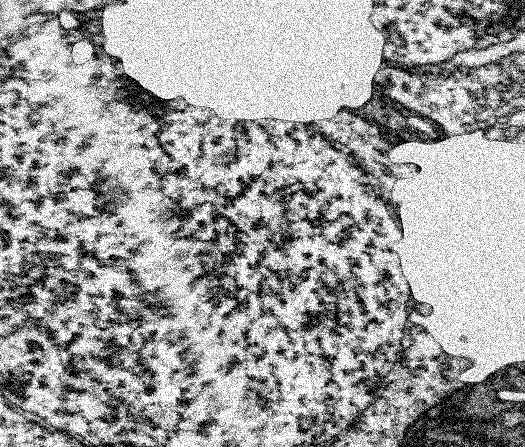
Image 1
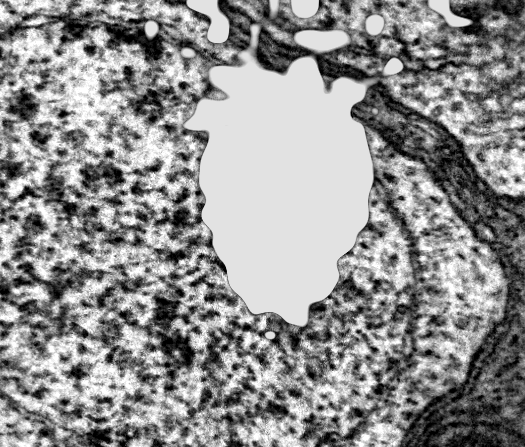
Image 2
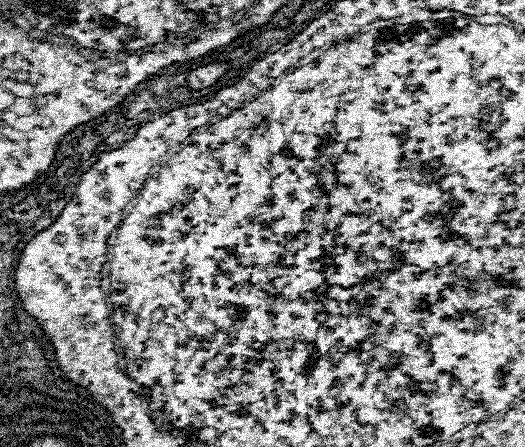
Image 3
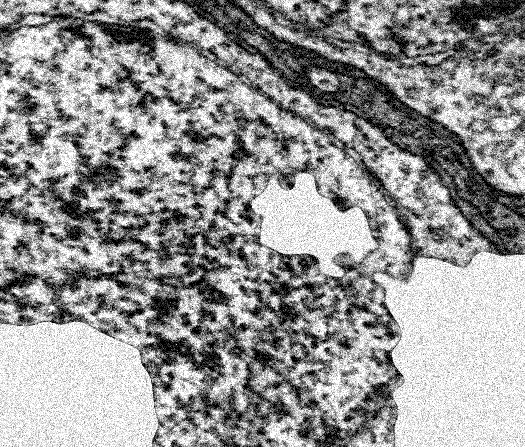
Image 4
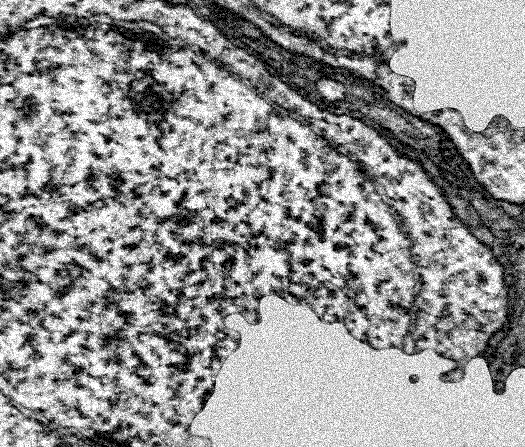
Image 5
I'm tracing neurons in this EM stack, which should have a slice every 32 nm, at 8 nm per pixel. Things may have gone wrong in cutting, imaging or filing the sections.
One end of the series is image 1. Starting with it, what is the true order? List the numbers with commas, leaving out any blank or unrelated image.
1, 5, 2, 4, 3

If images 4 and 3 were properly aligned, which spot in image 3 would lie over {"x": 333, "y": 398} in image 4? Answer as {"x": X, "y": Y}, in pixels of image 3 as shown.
{"x": 191, "y": 398}

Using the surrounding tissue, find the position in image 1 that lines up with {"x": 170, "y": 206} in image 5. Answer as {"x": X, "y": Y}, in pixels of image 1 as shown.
{"x": 165, "y": 201}

